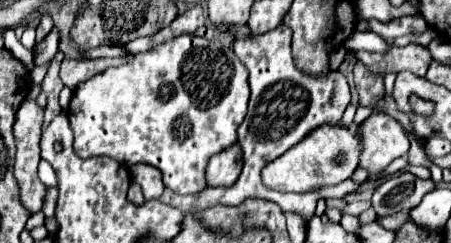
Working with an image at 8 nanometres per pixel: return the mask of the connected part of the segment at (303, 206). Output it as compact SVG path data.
M281 24L271 32L259 34L259 36L247 36L233 42L233 50L237 58L245 64L249 70L249 86L251 86L251 100L249 100L249 112L239 126L239 144L243 148L243 170L237 178L237 182L229 188L205 188L199 196L197 210L213 204L227 204L235 206L243 202L245 198L269 198L277 202L285 212L299 214L305 222L309 222L315 216L315 204L319 198L343 198L345 194L353 192L357 188L355 182L345 180L335 188L323 188L309 194L279 194L275 190L269 190L261 182L261 168L279 158L283 152L287 152L291 146L301 142L309 132L323 124L339 124L345 108L349 106L351 94L347 78L335 70L321 78L311 78L299 72L291 58L291 28Z

